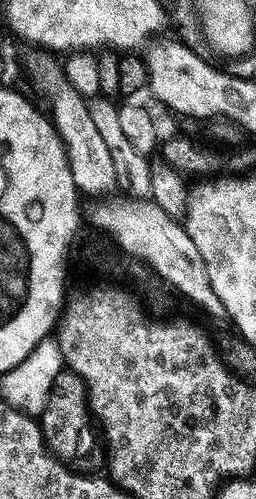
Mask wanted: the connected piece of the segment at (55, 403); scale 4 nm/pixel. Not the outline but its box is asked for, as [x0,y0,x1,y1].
[40,371,108,475]

